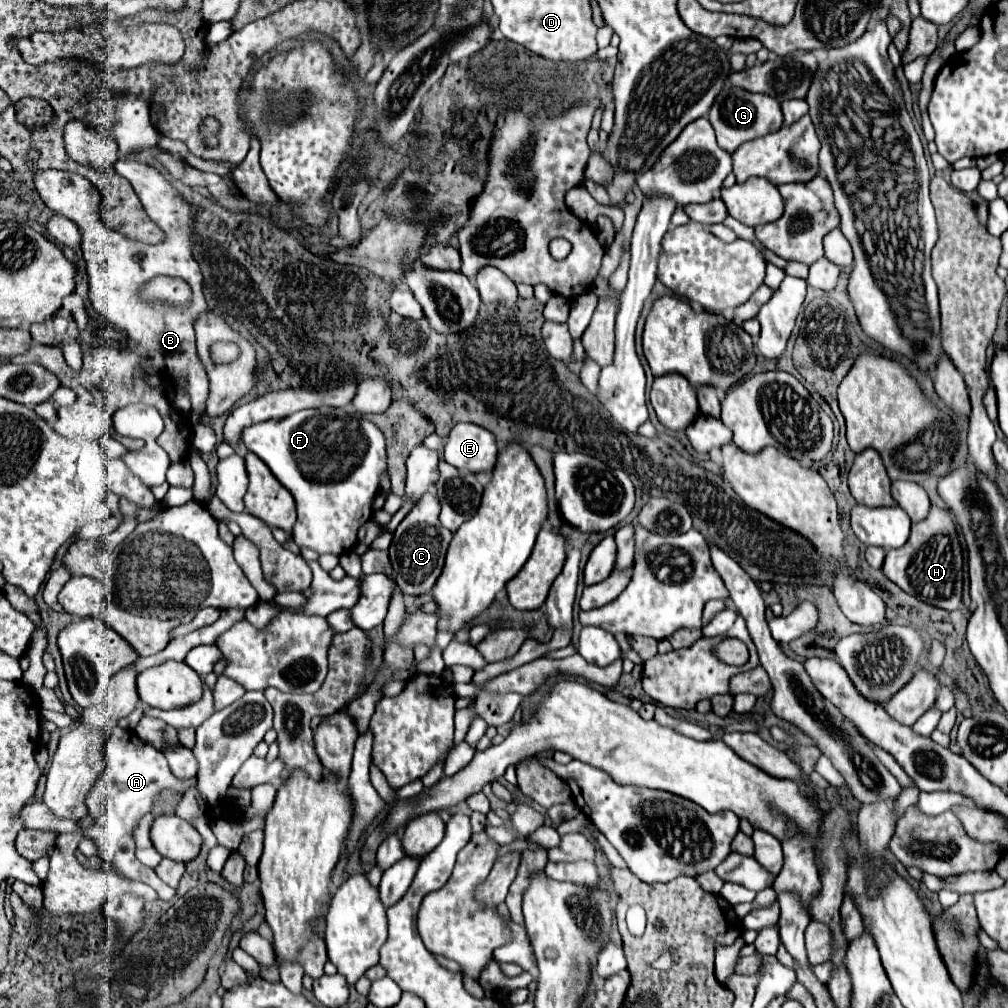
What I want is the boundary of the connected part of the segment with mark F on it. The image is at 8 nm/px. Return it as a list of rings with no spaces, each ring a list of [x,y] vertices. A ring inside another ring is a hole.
[[[318,407],[304,409],[286,419],[270,419],[266,423],[252,425],[244,429],[242,437],[248,451],[256,453],[274,473],[274,477],[292,493],[296,501],[296,525],[292,529],[294,543],[302,549],[314,549],[316,553],[342,555],[358,543],[358,529],[372,519],[372,501],[380,491],[382,475],[388,473],[386,467],[386,437],[370,423],[364,415],[348,409]]]

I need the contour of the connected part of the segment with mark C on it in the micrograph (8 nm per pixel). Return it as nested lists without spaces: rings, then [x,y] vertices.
[[[424,493],[420,497],[420,503],[412,507],[412,511],[402,519],[402,523],[394,531],[394,539],[390,545],[390,561],[394,567],[392,579],[398,583],[400,591],[406,595],[428,593],[442,573],[444,557],[446,557],[448,543],[452,539],[452,533],[440,525],[438,513],[440,513],[440,503],[436,495]]]

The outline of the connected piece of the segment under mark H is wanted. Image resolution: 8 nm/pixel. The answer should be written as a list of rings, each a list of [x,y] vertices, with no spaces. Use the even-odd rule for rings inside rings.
[[[932,507],[924,521],[912,523],[910,539],[904,547],[886,553],[882,567],[884,575],[892,579],[902,591],[920,597],[934,607],[956,611],[962,607],[962,549],[956,533],[956,523],[946,509]]]

